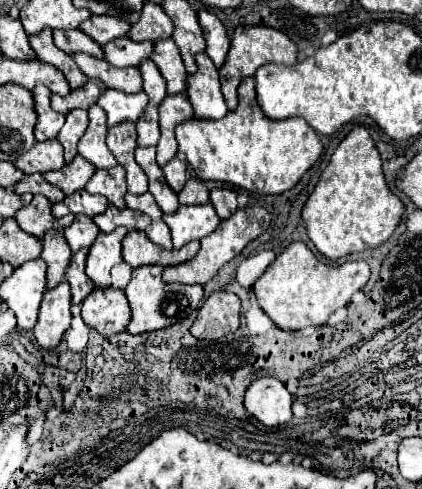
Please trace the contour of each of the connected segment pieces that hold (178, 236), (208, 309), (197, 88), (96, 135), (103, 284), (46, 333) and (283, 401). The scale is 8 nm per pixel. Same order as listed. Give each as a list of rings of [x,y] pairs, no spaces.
[[[207,203],[207,205],[197,205],[197,207],[181,205],[177,215],[165,215],[165,223],[171,229],[175,249],[181,249],[189,241],[207,237],[213,229],[217,229],[221,219],[215,213],[213,205]]]
[[[229,291],[211,293],[201,305],[197,319],[191,327],[191,335],[197,339],[219,339],[239,327],[241,299]]]
[[[197,53],[197,73],[189,75],[187,97],[197,119],[223,119],[229,109],[219,87],[219,73],[205,53]]]
[[[93,105],[89,107],[89,127],[81,137],[79,155],[93,163],[97,169],[111,169],[117,165],[117,159],[113,159],[113,153],[107,149],[105,135],[107,135],[105,111],[99,105]]]
[[[117,227],[117,231],[113,231],[113,233],[101,233],[99,239],[93,243],[93,247],[89,249],[87,275],[101,289],[111,287],[109,271],[113,265],[123,261],[121,243],[123,243],[125,235],[127,235],[125,227]]]
[[[61,283],[55,289],[45,291],[45,299],[41,301],[39,321],[33,329],[37,343],[43,349],[55,349],[65,331],[71,327],[71,291],[69,283]]]
[[[275,377],[253,381],[245,393],[247,411],[267,427],[283,425],[293,419],[293,395]]]

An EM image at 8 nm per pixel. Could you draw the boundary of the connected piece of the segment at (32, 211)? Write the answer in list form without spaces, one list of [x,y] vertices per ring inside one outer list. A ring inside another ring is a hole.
[[[35,195],[31,205],[23,207],[17,213],[17,223],[23,227],[23,231],[35,235],[35,237],[45,237],[47,231],[55,229],[55,217],[51,215],[51,203],[43,195]]]

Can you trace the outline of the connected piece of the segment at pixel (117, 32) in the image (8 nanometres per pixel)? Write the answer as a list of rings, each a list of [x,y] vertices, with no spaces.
[[[93,15],[89,23],[81,25],[81,31],[85,31],[91,39],[95,39],[99,45],[107,45],[113,39],[127,37],[131,25],[123,19],[113,19],[109,15]]]

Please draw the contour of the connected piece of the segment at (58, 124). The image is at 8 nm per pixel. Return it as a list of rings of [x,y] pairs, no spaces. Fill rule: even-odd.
[[[37,85],[33,89],[33,97],[37,97],[37,127],[35,127],[35,137],[37,141],[49,141],[49,139],[57,139],[63,123],[65,123],[65,115],[55,113],[51,109],[51,91],[45,85]]]

